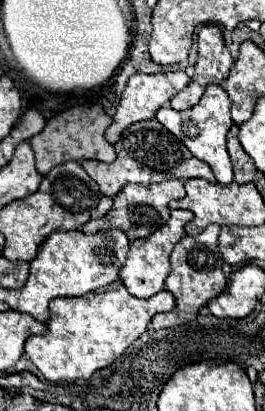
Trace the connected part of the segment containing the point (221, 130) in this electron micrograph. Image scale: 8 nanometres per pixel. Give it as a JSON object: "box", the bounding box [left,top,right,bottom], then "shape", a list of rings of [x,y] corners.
{"box":[157,84,233,184],"shape":[[[211,84],[205,88],[203,92],[203,98],[199,100],[197,106],[189,108],[189,110],[173,110],[169,106],[163,106],[159,112],[157,112],[157,120],[167,128],[171,130],[187,148],[189,152],[203,160],[205,164],[211,166],[215,178],[219,184],[231,184],[233,182],[233,168],[231,168],[231,160],[229,160],[229,154],[227,154],[227,146],[225,146],[225,136],[227,136],[227,130],[233,126],[233,120],[231,120],[231,100],[229,100],[229,94],[219,86],[219,84]]]}

